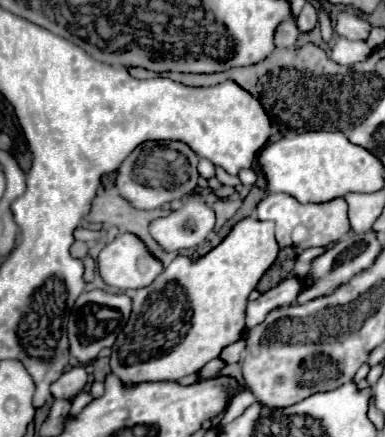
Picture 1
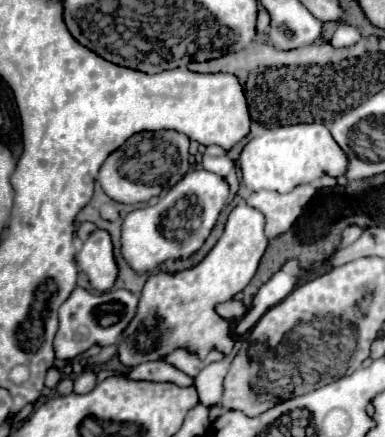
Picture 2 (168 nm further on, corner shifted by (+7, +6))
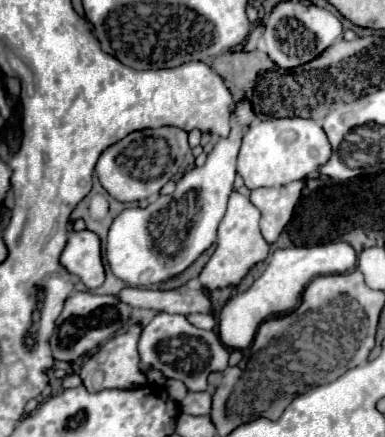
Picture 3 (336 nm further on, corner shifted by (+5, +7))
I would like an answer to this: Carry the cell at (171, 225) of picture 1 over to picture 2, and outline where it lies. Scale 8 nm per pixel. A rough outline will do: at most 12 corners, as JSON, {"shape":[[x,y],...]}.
{"shape":[[190,170],[158,204],[124,218],[136,274],[202,248],[228,200],[226,178]]}

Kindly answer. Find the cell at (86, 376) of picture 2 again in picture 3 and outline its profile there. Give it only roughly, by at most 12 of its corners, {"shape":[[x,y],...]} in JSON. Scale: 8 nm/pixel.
{"shape":[[140,327],[104,343],[82,363],[88,391],[146,385]]}

